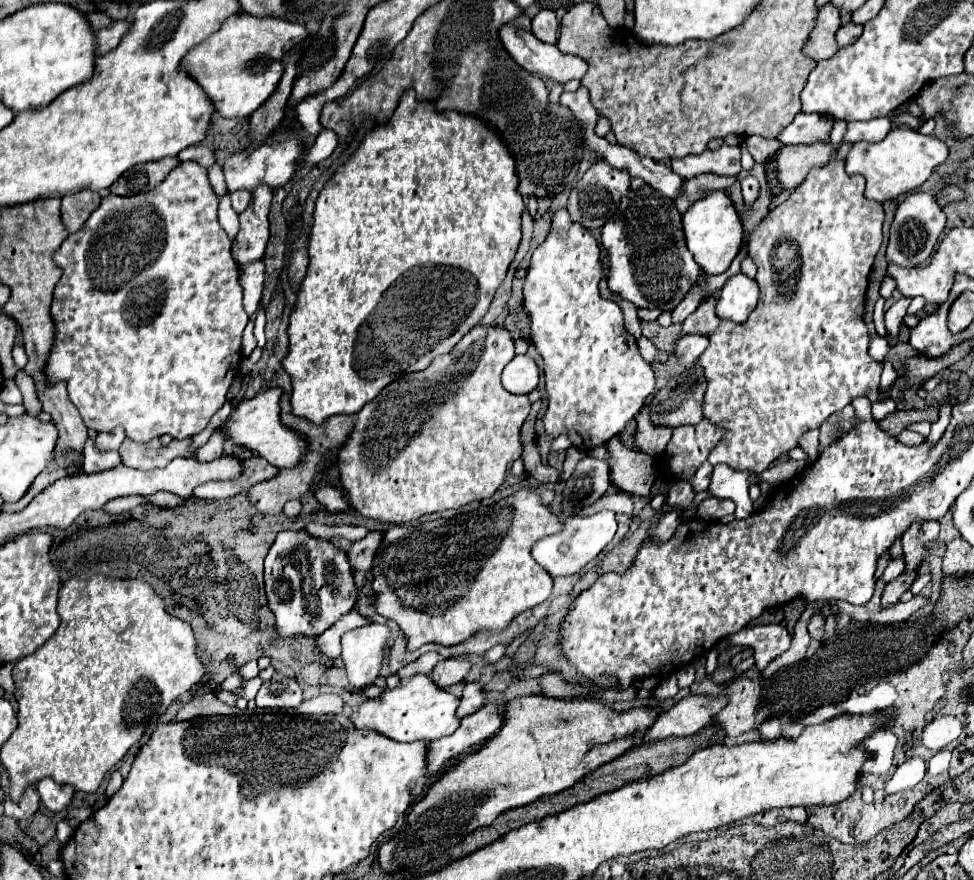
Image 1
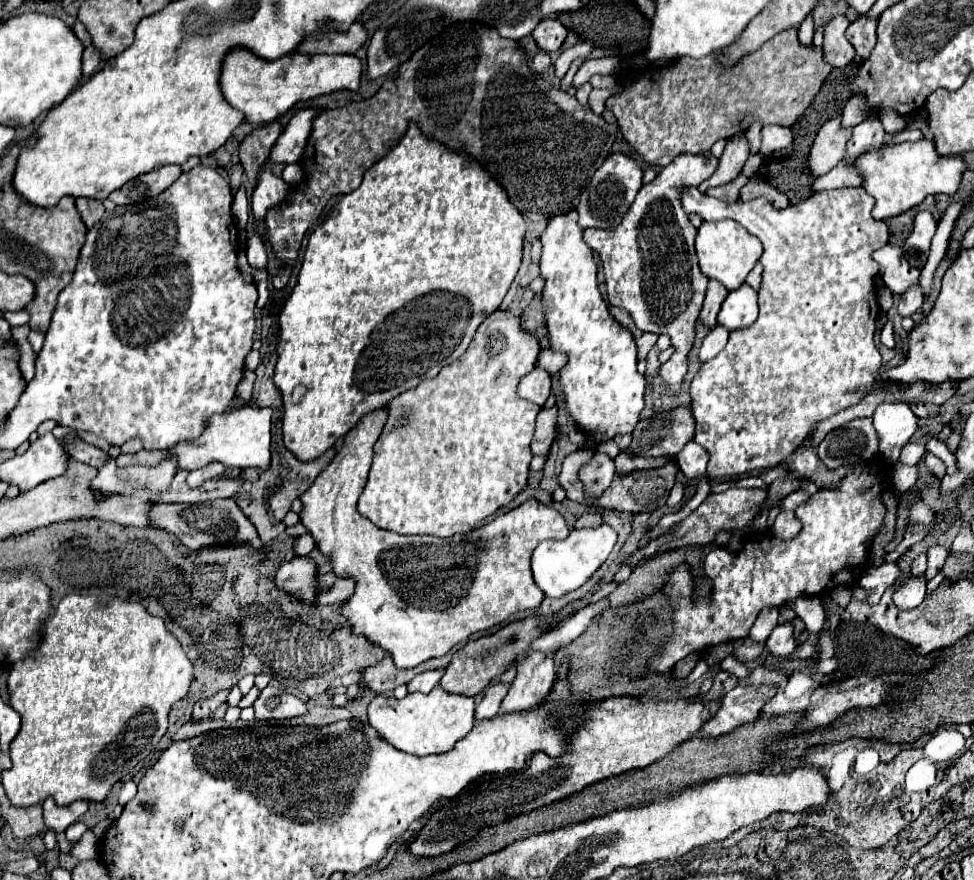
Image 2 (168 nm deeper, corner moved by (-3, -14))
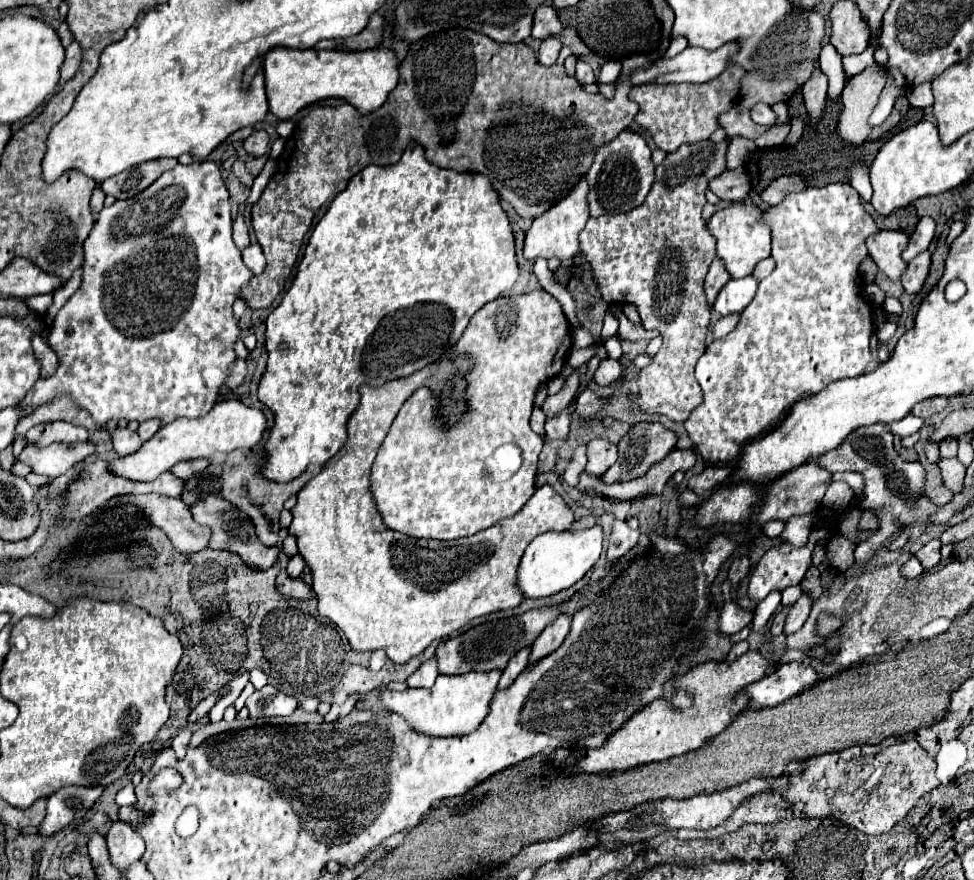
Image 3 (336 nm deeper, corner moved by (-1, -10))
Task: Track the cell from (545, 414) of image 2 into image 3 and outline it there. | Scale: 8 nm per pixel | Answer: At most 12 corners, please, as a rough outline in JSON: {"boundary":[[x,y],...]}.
{"boundary":[[573,368],[563,390],[543,402],[545,416],[567,408],[581,384]]}

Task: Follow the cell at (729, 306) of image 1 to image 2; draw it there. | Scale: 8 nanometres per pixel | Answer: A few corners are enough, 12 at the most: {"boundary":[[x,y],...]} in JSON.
{"boundary":[[729,292],[717,322],[743,330],[757,320],[757,292]]}

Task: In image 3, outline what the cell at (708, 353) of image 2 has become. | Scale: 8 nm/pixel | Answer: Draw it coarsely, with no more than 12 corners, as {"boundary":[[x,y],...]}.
{"boundary":[[729,314],[713,326],[715,338],[727,336],[741,314]]}

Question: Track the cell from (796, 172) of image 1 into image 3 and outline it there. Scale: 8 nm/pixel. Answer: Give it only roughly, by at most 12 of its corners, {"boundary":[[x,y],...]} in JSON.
{"boundary":[[873,64],[853,76],[841,96],[837,132],[867,140],[869,116],[887,72]]}

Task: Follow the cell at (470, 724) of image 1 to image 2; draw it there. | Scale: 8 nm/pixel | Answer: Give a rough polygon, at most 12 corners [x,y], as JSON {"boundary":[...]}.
{"boundary":[[553,656],[517,662],[499,714],[535,710],[555,680]]}

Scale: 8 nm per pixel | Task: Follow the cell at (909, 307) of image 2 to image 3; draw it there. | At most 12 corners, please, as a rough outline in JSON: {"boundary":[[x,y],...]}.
{"boundary":[[925,250],[911,262],[901,276],[905,292],[921,290],[931,252]]}

